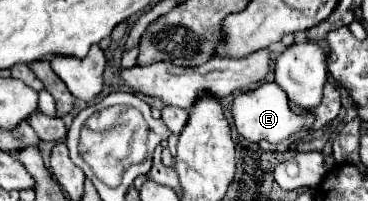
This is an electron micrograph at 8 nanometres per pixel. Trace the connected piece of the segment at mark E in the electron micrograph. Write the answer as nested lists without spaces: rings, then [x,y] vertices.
[[[265,83],[253,91],[237,95],[233,99],[233,119],[235,119],[237,133],[251,143],[259,143],[259,141],[281,143],[281,141],[297,135],[301,129],[311,129],[315,123],[315,115],[311,111],[299,113],[299,115],[293,113],[289,107],[287,95],[275,83]]]

